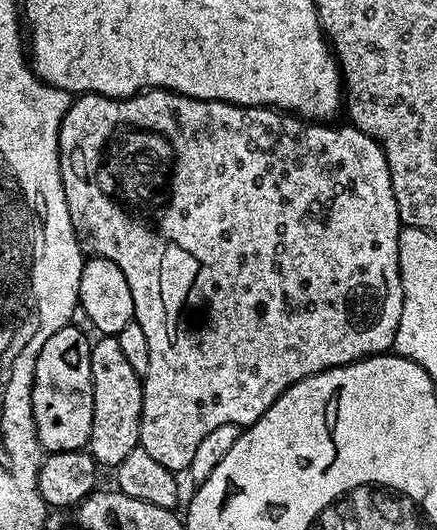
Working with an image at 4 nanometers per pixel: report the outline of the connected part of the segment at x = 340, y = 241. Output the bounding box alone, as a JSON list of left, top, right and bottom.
[56,88,402,474]

